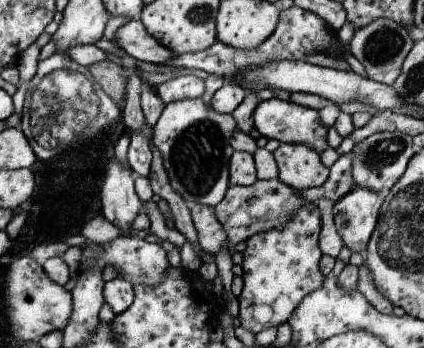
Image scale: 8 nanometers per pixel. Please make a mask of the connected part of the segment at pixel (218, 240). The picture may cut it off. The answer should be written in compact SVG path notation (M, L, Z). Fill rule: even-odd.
M196 204L190 211L198 245L203 251L215 256L222 248L229 246L228 237L220 221L216 219L213 207Z

